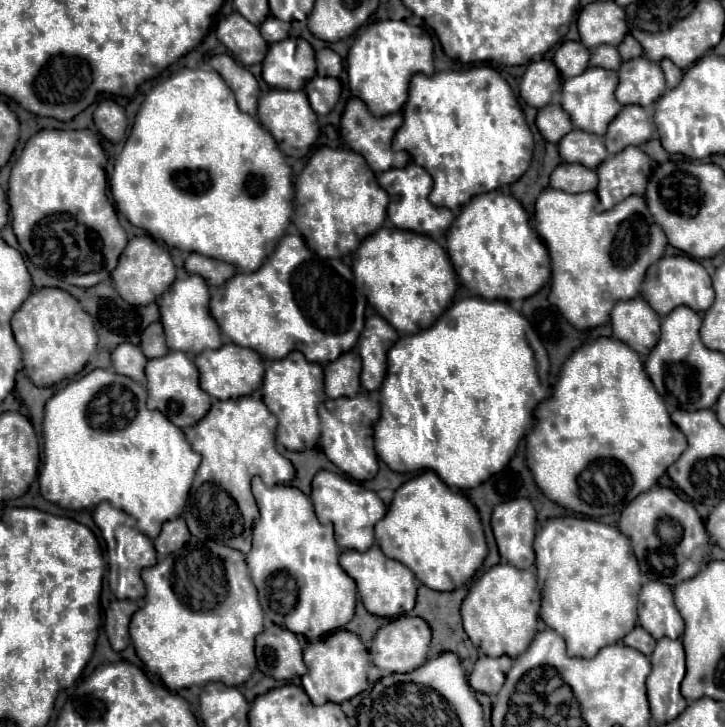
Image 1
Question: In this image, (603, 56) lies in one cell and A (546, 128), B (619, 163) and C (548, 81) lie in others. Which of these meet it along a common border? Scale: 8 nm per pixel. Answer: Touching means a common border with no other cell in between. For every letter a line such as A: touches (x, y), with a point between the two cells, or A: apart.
A: apart
B: apart
C: apart

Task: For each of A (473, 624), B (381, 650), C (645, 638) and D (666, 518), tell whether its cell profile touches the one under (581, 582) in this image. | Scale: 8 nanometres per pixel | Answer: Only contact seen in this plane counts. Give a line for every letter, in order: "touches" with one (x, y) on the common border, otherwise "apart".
A: touches (540, 593)
B: apart
C: touches (629, 631)
D: touches (632, 551)

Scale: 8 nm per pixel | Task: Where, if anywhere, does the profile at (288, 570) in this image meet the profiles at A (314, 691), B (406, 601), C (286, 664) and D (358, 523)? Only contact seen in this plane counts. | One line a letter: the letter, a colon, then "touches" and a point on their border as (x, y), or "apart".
A: touches (325, 635)
B: touches (348, 575)
C: touches (285, 627)
D: touches (324, 524)

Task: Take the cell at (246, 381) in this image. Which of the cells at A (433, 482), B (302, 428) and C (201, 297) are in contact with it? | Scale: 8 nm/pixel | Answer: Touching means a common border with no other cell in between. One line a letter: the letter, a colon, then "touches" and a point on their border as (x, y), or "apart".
A: apart
B: touches (263, 377)
C: touches (209, 349)

